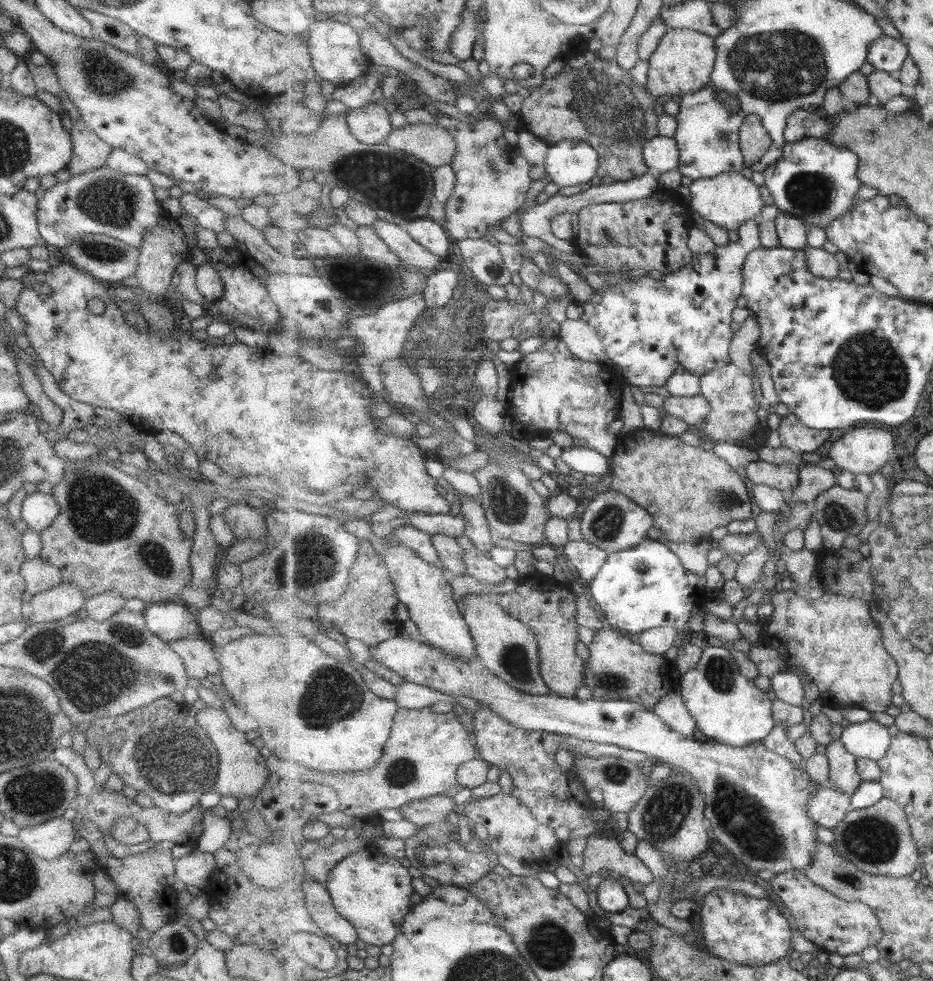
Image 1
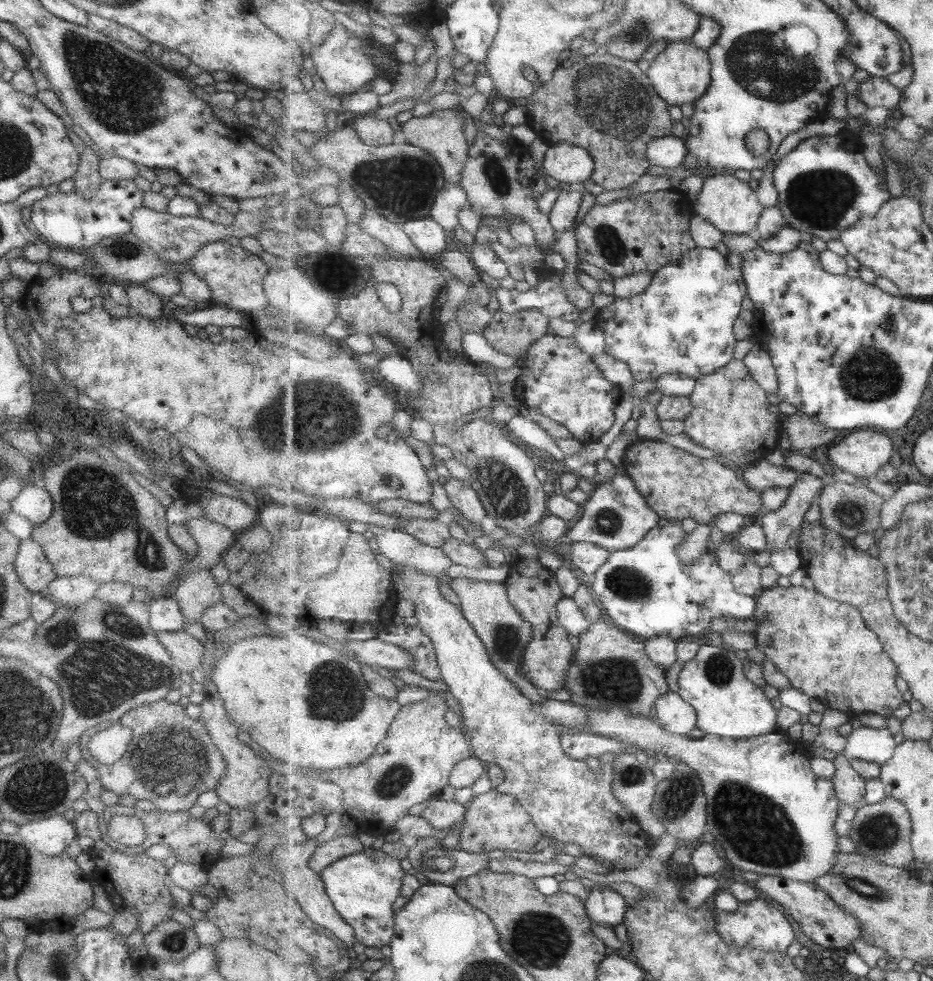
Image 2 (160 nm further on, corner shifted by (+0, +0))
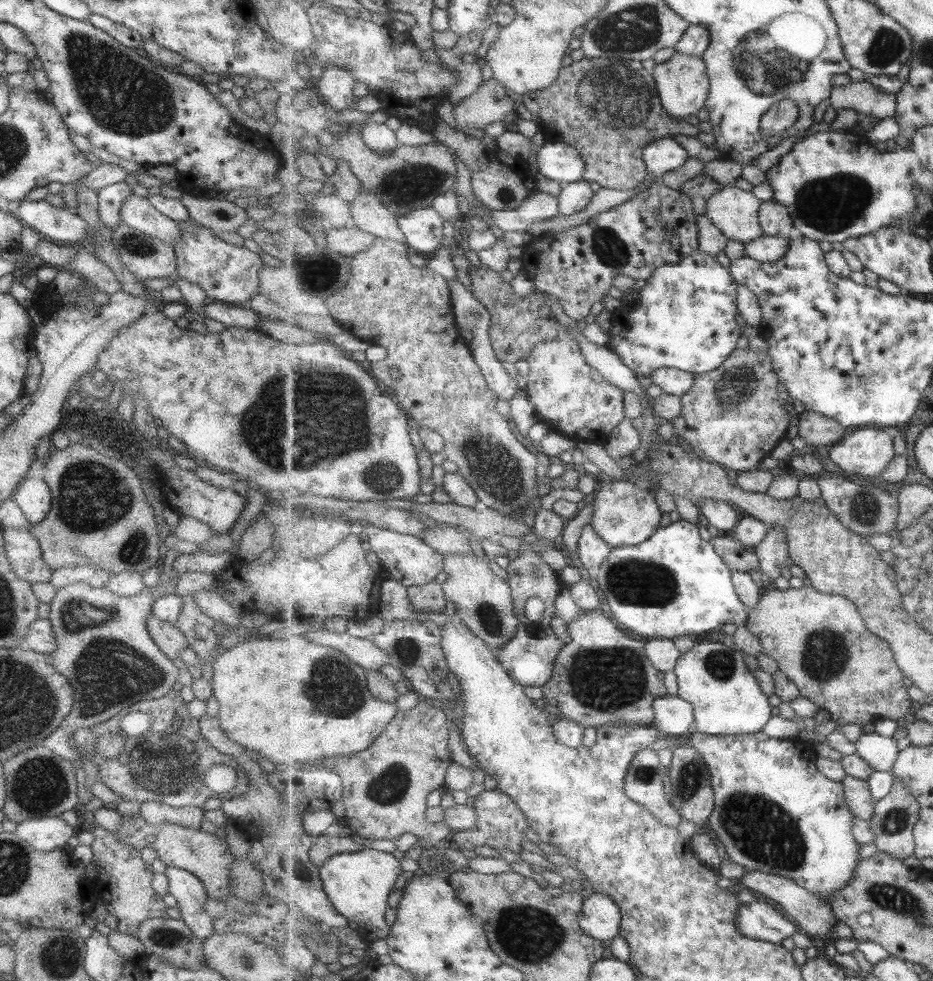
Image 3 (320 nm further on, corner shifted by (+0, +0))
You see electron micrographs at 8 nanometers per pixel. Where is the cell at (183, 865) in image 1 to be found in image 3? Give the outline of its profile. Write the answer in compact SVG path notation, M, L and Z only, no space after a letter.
M167 866L168 894L176 900L178 918L202 941L214 934L212 918L204 911L206 892L201 881L190 872Z

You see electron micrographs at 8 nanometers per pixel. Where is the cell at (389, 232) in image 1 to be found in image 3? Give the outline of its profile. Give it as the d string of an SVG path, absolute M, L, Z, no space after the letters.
M362 190L357 200L350 206L353 224L360 230L369 232L376 238L387 238L407 244L407 238L401 231L398 216L386 208L375 194Z

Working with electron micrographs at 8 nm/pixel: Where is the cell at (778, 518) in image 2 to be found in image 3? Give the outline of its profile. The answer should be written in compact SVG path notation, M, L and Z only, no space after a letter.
M782 526L771 528L768 537L754 549L760 558L761 572L772 580L782 576L783 569L787 568L790 559L787 533Z

